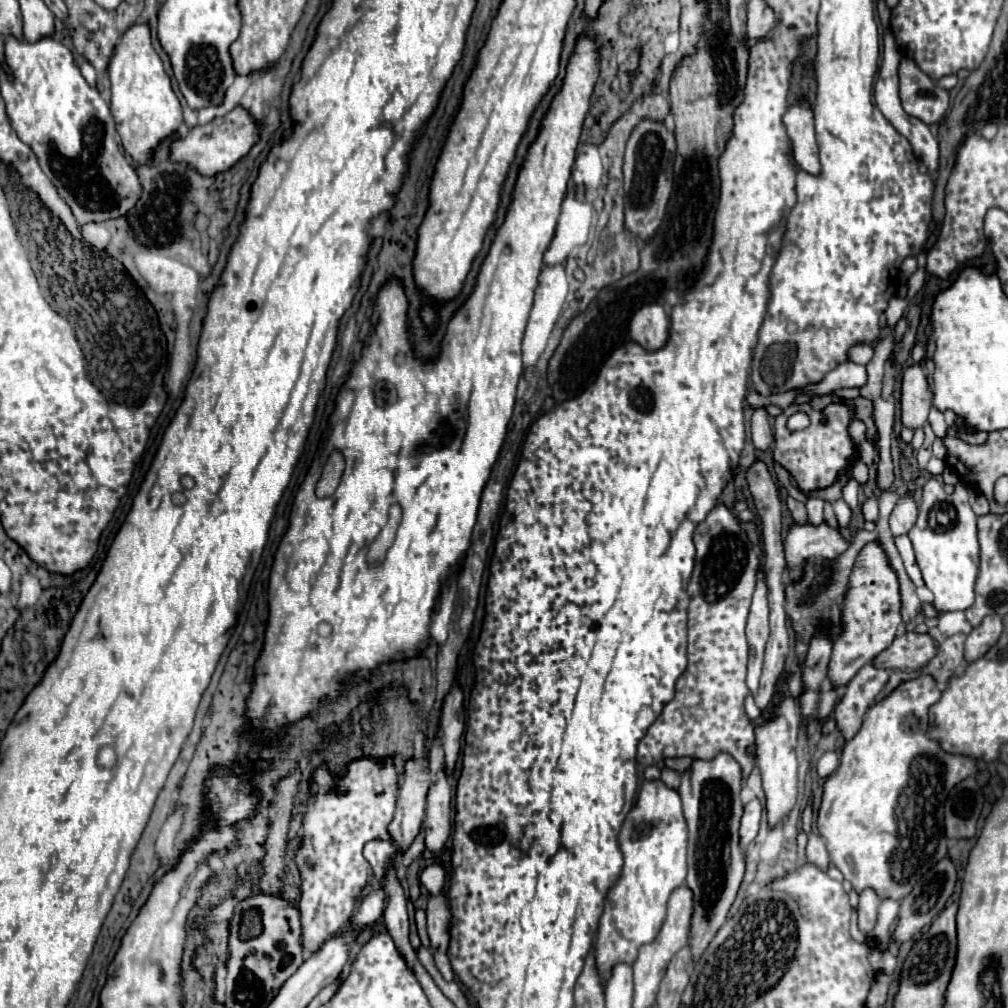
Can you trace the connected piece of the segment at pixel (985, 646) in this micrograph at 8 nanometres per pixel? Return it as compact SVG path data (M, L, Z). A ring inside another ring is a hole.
M987 616L977 628L969 632L965 642L965 660L973 662L981 658L991 646L997 644L1001 632L1003 632L1001 616Z

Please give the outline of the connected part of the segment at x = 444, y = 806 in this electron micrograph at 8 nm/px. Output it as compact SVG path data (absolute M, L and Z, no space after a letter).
M439 772L435 786L429 786L425 810L425 846L431 852L441 852L451 836L451 784L445 772Z

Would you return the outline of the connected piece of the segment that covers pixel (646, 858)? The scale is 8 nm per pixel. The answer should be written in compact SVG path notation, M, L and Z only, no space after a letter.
M645 780L641 784L635 808L627 814L621 826L619 844L625 862L621 876L607 892L595 942L595 960L603 982L609 978L613 964L633 964L639 946L655 940L659 928L663 926L671 892L685 884L687 822L683 820L683 808L677 790L665 786L661 780Z

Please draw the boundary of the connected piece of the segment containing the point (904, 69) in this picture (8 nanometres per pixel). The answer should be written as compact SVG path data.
M909 58L899 64L899 96L903 110L925 124L939 122L949 108L949 92L931 82Z

